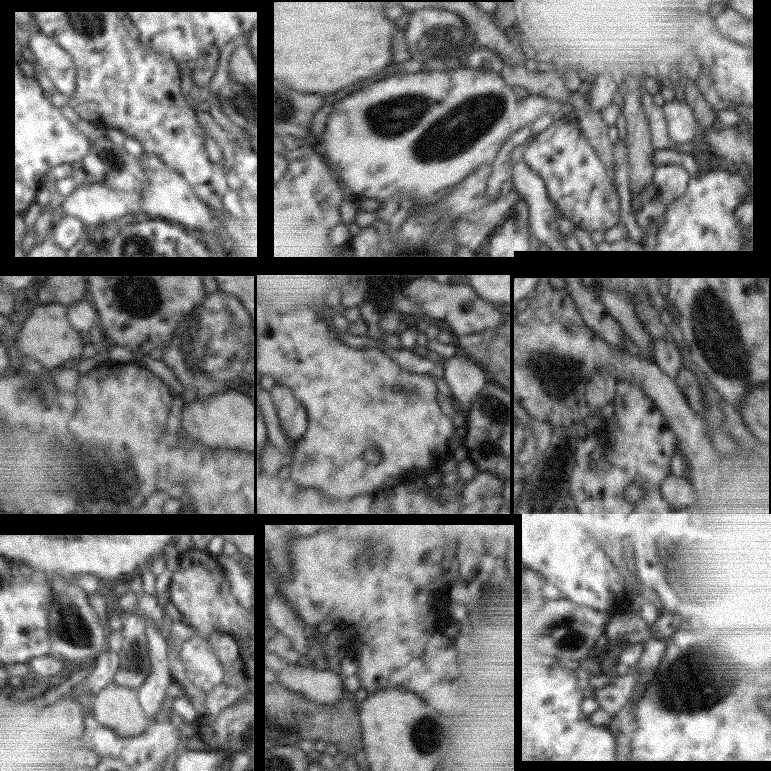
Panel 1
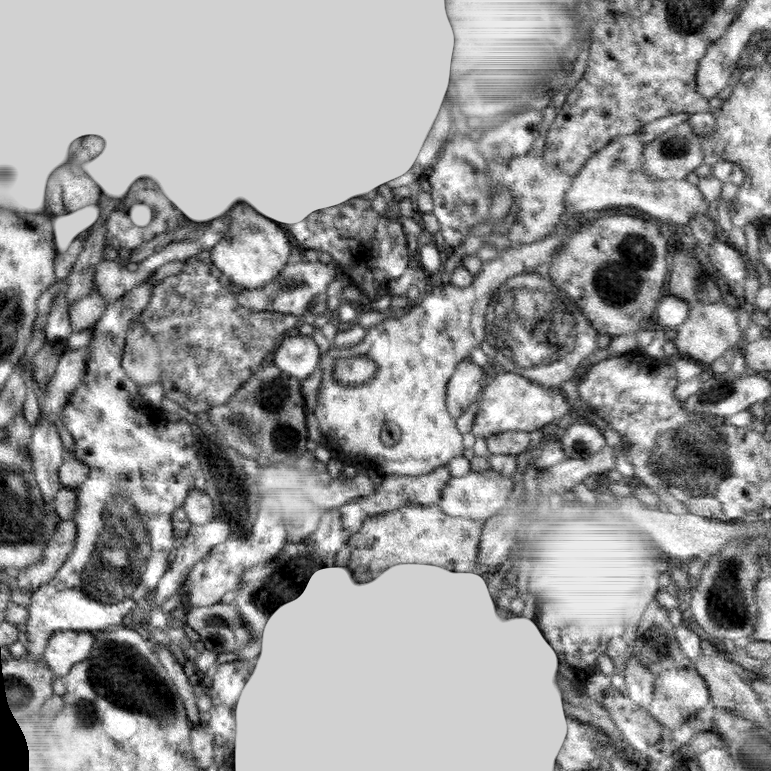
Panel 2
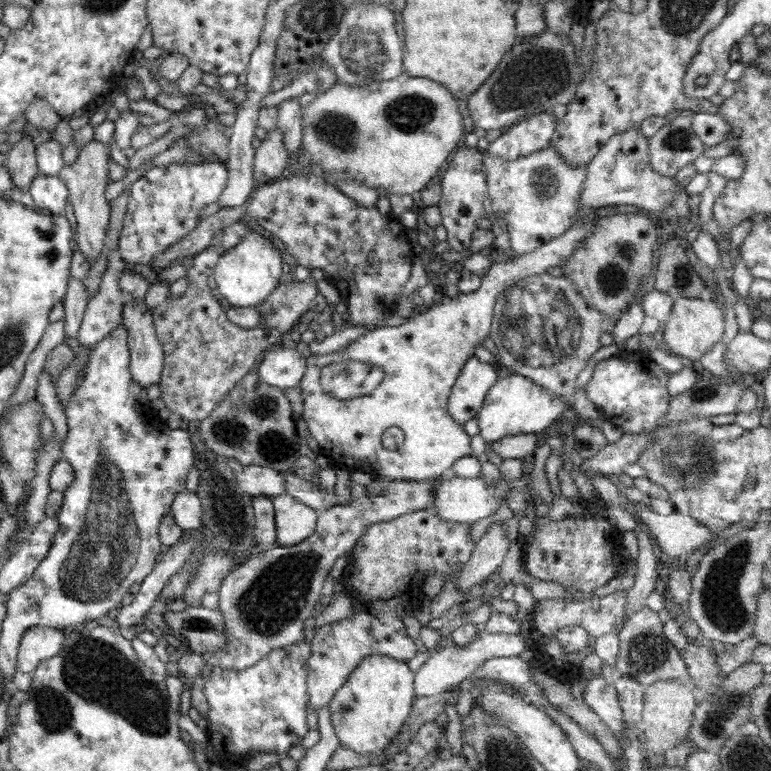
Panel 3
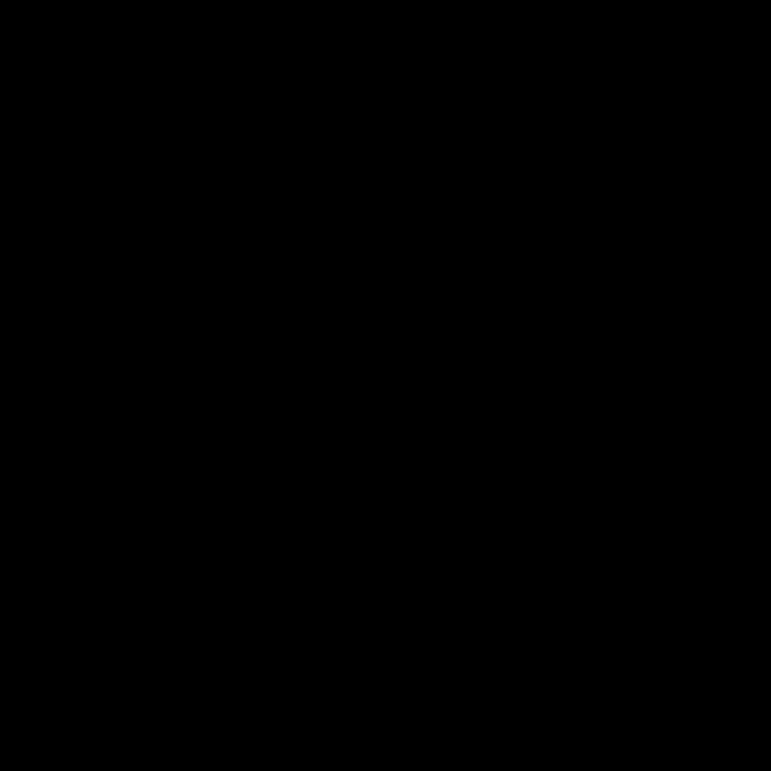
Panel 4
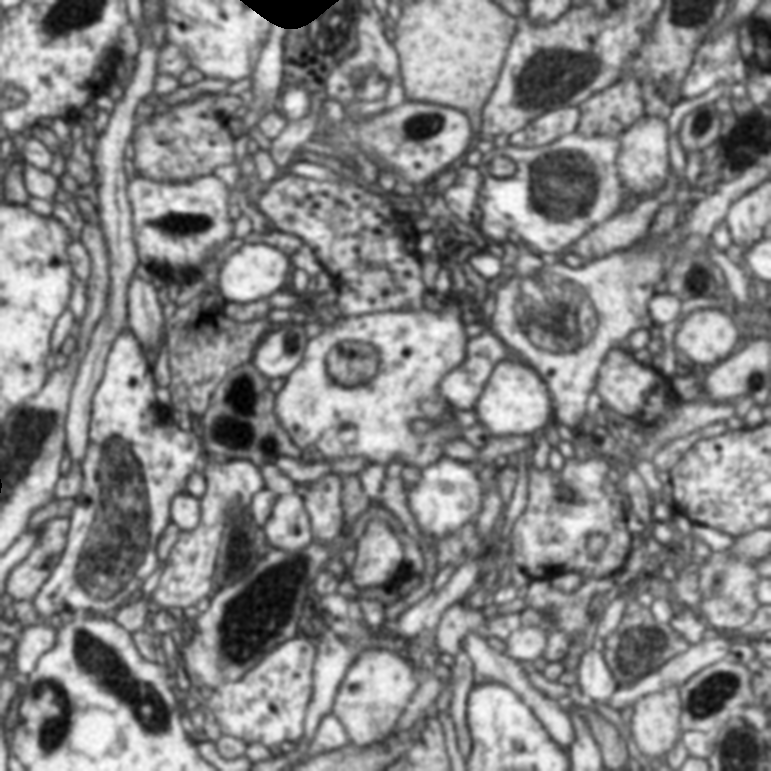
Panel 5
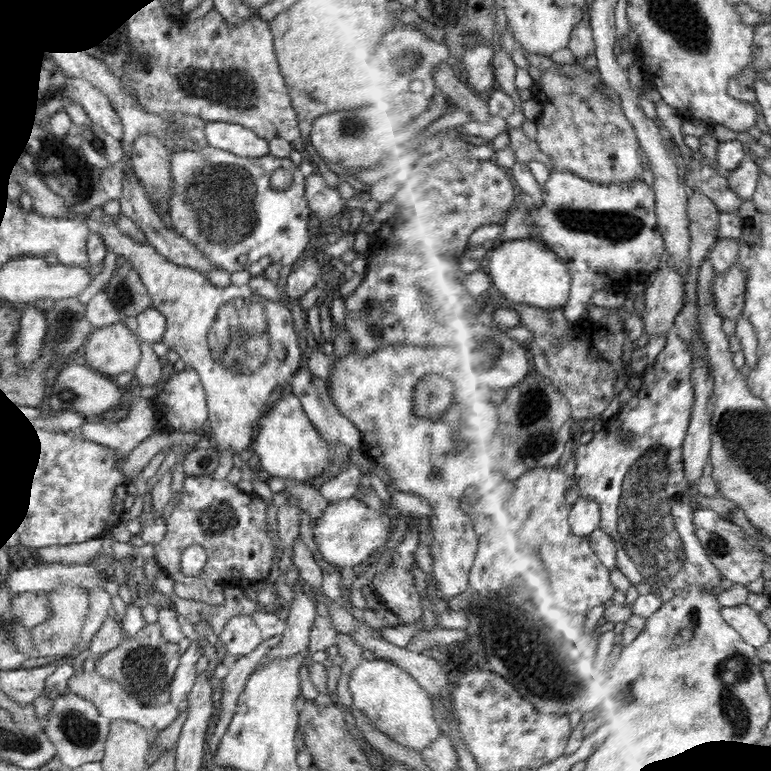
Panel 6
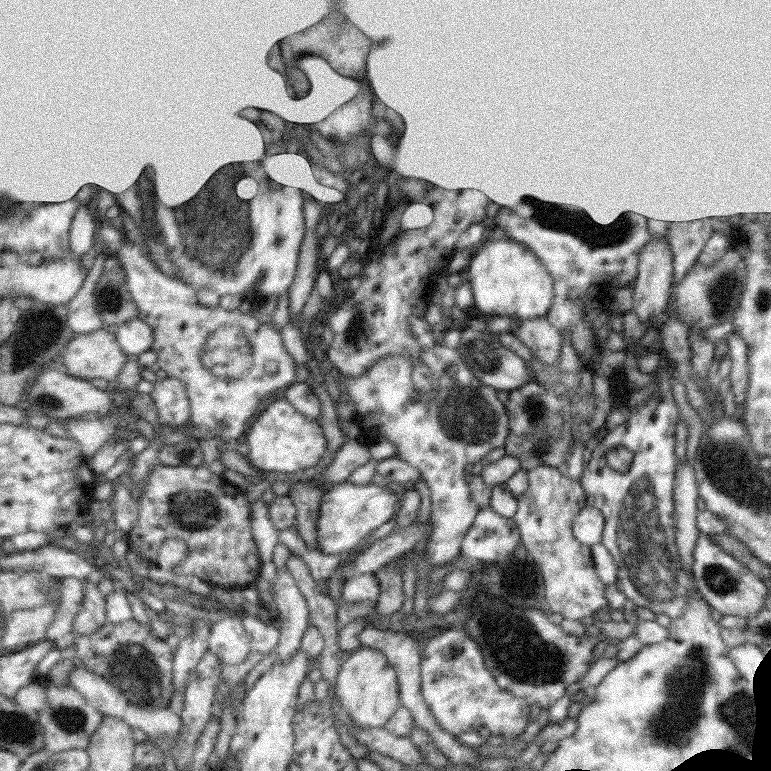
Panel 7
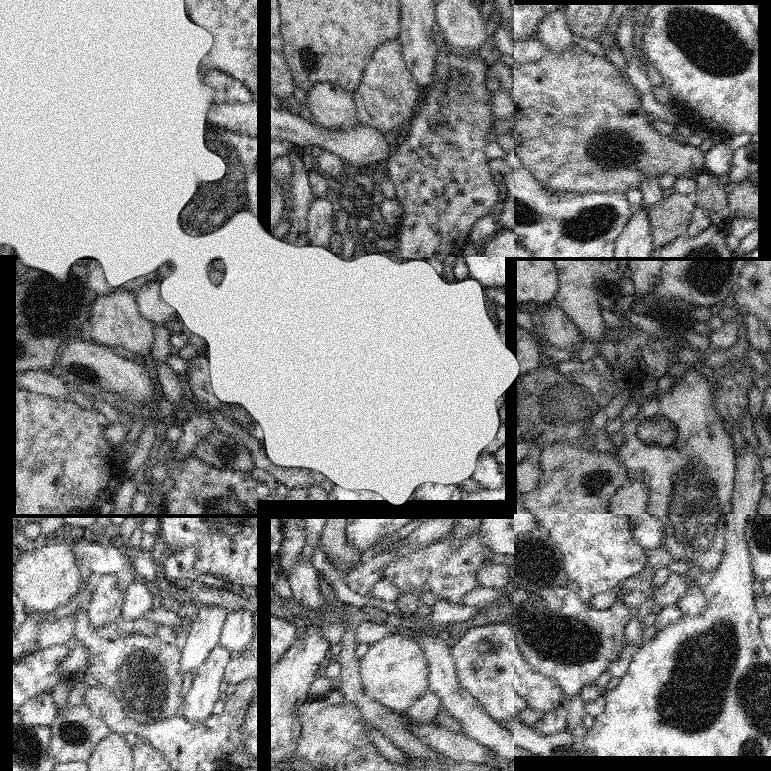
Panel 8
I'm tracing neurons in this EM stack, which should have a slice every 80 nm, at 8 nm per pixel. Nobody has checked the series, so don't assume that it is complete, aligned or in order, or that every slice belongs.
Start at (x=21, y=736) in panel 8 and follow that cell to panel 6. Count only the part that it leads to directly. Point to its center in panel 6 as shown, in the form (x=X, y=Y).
(x=28, y=746)

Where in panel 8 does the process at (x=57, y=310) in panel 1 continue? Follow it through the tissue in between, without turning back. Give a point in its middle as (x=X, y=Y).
(x=116, y=321)

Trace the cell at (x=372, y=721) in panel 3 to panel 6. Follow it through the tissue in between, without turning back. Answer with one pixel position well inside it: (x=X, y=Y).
(x=387, y=694)

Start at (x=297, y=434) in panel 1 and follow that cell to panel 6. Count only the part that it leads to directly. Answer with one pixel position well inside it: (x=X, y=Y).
(x=319, y=407)

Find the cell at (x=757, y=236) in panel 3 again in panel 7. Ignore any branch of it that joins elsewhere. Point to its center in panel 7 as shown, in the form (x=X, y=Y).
(x=56, y=282)

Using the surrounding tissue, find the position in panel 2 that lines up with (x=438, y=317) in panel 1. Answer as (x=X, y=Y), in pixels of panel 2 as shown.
(x=319, y=293)

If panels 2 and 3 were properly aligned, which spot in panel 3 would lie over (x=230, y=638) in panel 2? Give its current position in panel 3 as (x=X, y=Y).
(x=223, y=643)

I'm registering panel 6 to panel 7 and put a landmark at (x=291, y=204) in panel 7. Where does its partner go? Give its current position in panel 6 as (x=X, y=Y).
(x=296, y=203)

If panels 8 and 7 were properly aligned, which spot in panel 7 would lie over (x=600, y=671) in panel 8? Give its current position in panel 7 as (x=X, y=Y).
(x=570, y=694)

